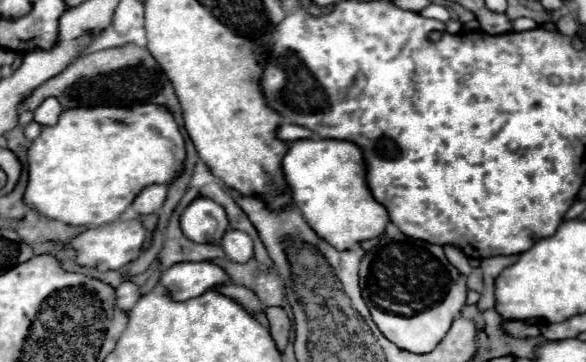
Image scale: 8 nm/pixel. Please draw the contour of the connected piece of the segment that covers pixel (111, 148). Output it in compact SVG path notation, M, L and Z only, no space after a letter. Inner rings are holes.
M133 104L127 108L115 108L115 106L77 106L77 108L67 108L63 110L59 122L55 126L41 126L41 134L31 142L27 150L27 164L29 164L29 178L27 178L27 188L23 194L23 202L27 208L37 210L39 214L59 220L71 226L101 226L109 224L111 220L117 220L135 200L139 194L139 188L145 188L147 184L171 184L171 180L181 172L185 160L185 142L183 136L167 108L159 108L157 104Z

